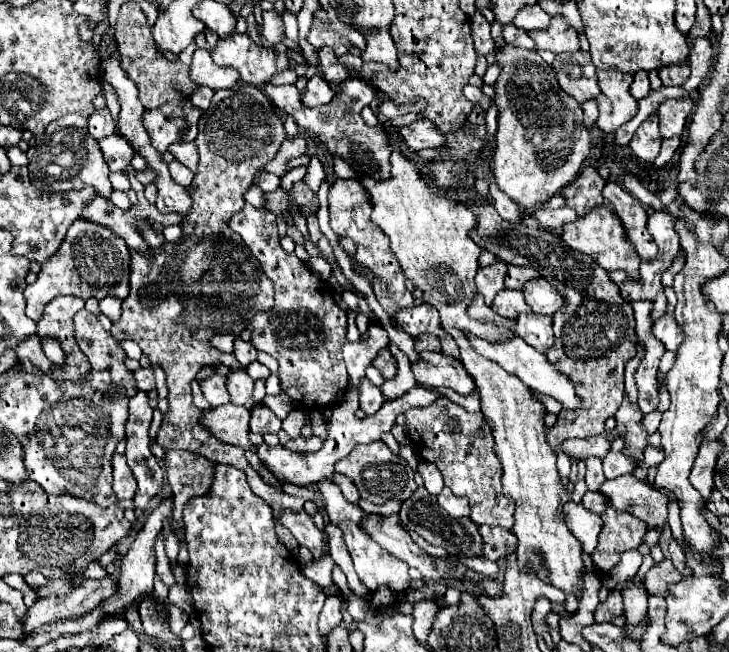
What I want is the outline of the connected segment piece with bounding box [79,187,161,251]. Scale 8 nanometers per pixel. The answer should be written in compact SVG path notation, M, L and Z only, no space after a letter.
M143 187L139 189L139 205L135 205L131 211L121 211L113 203L101 197L95 197L91 203L85 205L85 209L79 215L79 219L111 229L115 235L119 235L127 243L127 247L137 247L139 251L147 251L149 247L141 239L141 233L137 231L137 225L135 225L137 219L141 217L147 217L151 223L161 221L161 213L157 211L157 207L149 205L147 199L143 197Z

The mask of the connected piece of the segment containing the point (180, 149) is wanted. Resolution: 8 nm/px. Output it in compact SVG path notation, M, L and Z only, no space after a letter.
M193 141L188 143L173 143L173 145L169 147L169 151L173 153L173 157L175 157L177 161L183 161L183 165L185 165L185 167L189 167L189 169L191 169L193 173L197 171L197 163L199 163L199 153L197 153L197 145L195 145Z

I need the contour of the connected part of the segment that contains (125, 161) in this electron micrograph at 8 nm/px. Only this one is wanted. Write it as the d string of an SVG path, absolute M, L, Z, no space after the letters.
M117 135L99 139L99 149L103 153L103 159L109 165L109 171L123 171L135 155L131 145L123 137L117 137Z

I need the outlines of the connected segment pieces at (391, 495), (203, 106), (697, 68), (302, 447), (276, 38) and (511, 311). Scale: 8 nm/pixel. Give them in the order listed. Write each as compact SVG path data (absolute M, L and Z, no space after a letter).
M373 441L369 445L355 447L345 459L341 459L335 465L335 471L347 475L355 483L355 487L359 489L361 497L371 501L371 503L385 503L391 499L405 501L417 489L415 479L413 479L413 469L409 467L409 463L405 459L393 455L391 449L383 441Z
M199 86L197 91L190 97L192 104L201 110L207 112L213 97L213 90L209 87Z
M697 37L693 41L691 55L689 55L691 75L683 85L689 93L695 93L701 87L701 83L705 81L705 77L709 73L709 67L711 67L711 59L713 59L713 49L711 49L709 37Z
M311 437L311 439L291 439L289 443L285 443L285 447L293 453L313 453L321 449L321 439Z
M273 9L273 11L263 11L263 37L269 45L277 45L283 41L285 37L285 27L283 27L283 19L281 15Z
M513 289L499 291L491 307L505 319L517 319L521 313L531 313L531 307L525 303L523 293L513 291Z

